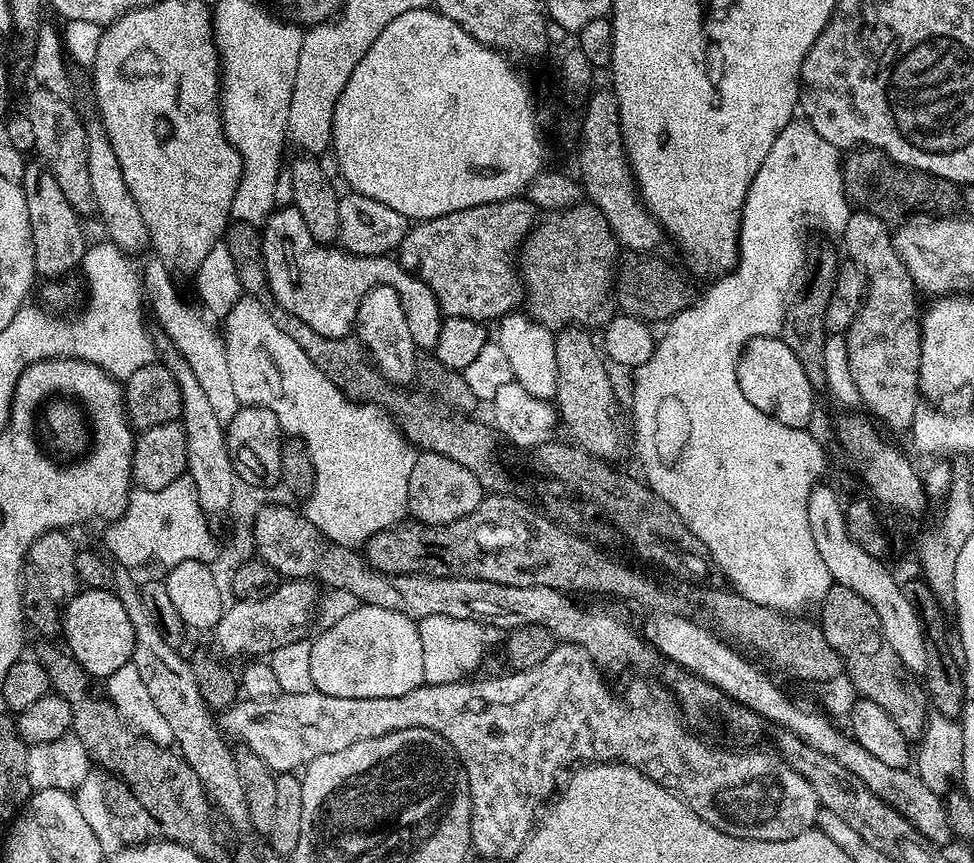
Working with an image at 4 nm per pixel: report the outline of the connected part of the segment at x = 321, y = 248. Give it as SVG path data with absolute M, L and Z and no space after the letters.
M293 206L277 207L262 225L262 254L264 255L264 265L266 274L270 282L272 297L277 304L294 314L294 318L302 318L310 330L318 330L318 334L326 334L326 338L342 338L353 331L358 306L362 298L372 289L382 286L390 286L394 294L398 294L402 310L406 314L406 322L410 326L410 338L414 338L417 349L435 349L442 322L445 317L438 306L438 298L434 298L434 290L426 286L416 275L400 265L399 259L391 255L386 256L356 256L352 252L344 251L343 247L327 248L324 244L319 244L317 237L306 228L306 222L302 220L302 214Z

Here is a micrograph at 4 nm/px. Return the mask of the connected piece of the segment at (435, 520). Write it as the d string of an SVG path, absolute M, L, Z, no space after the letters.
M420 452L414 470L410 470L408 511L411 519L422 524L449 524L458 518L466 518L483 502L485 495L486 489L475 474L443 454Z

